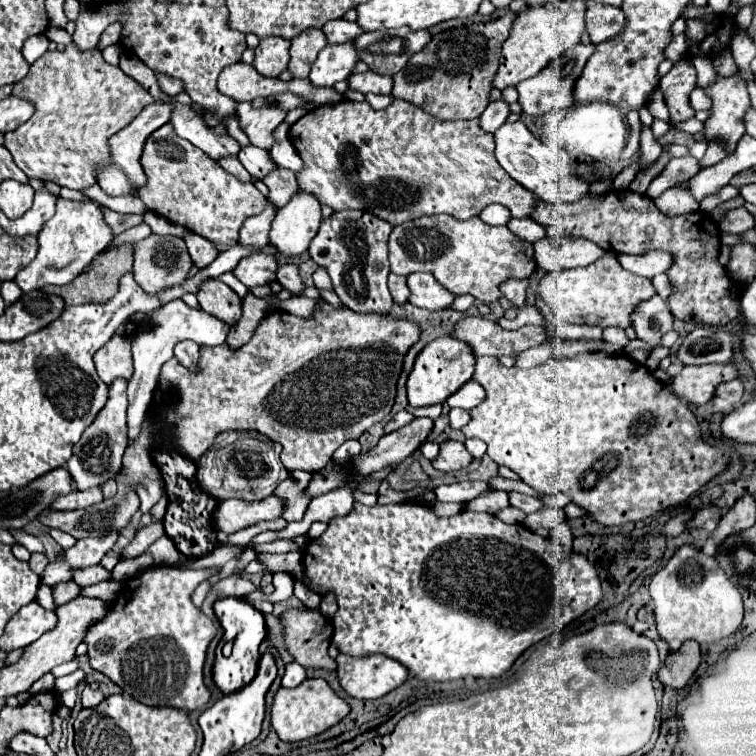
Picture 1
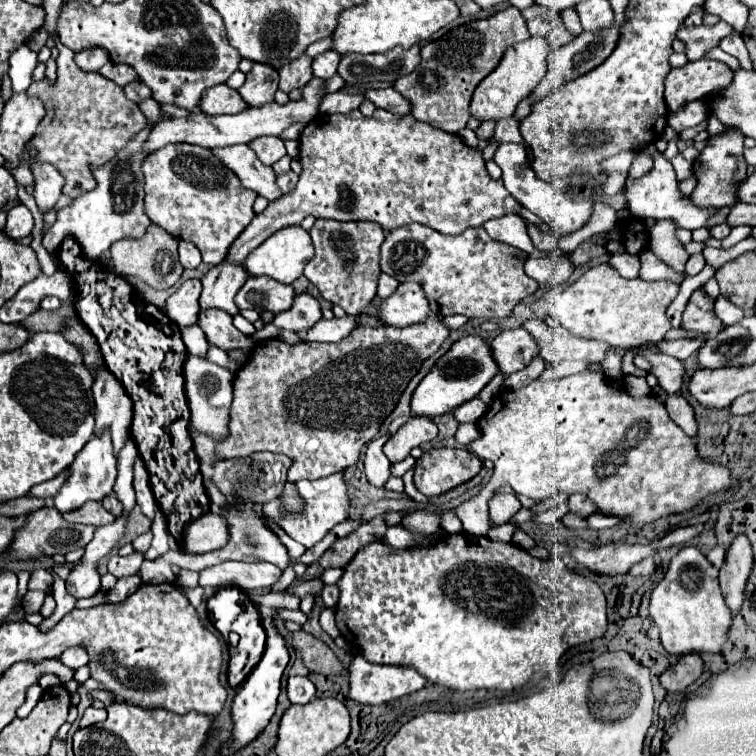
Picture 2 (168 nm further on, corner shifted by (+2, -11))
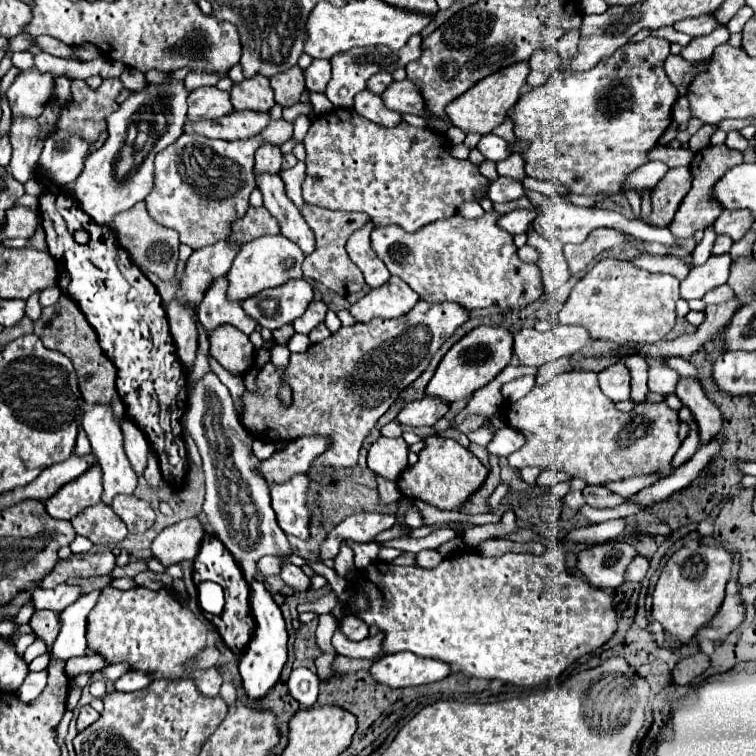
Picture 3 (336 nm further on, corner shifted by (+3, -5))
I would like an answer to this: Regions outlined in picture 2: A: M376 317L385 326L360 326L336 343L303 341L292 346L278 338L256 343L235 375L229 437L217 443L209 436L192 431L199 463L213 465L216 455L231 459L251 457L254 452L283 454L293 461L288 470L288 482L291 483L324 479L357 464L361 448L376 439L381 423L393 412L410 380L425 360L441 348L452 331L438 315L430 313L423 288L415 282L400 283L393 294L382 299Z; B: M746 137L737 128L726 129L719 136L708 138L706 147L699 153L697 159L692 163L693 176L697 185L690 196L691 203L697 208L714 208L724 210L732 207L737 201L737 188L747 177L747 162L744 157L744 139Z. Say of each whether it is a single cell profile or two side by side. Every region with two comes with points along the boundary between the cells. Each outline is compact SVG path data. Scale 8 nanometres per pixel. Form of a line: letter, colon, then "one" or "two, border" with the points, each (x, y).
A: two, border (431, 314), (411, 325), (401, 327), (385, 326)
B: one

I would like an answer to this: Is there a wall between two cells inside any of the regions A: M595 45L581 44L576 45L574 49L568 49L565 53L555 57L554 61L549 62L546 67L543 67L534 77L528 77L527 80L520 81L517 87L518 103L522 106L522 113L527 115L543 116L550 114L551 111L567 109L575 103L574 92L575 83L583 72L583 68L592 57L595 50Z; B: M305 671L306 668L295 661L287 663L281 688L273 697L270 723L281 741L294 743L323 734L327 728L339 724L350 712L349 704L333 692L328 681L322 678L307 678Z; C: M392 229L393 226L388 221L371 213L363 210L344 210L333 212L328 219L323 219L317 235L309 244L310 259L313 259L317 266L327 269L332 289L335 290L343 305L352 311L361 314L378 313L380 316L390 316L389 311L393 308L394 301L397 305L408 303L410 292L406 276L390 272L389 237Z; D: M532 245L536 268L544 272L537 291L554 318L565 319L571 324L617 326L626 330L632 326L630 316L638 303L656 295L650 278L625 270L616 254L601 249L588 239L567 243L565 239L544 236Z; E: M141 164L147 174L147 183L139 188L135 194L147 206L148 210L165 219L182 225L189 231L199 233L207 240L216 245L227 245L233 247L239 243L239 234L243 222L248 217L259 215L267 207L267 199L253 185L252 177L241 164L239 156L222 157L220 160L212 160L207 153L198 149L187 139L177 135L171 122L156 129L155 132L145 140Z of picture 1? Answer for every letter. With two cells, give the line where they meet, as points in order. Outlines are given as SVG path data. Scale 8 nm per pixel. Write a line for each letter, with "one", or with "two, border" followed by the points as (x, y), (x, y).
A: one
B: two, border (306, 678), (294, 687), (281, 686)
C: two, border (389, 271), (387, 275), (387, 288), (394, 300)
D: two, border (606, 251), (588, 264), (562, 268), (558, 271), (544, 272)
E: two, border (216, 160), (226, 172), (229, 172), (242, 182), (252, 183)

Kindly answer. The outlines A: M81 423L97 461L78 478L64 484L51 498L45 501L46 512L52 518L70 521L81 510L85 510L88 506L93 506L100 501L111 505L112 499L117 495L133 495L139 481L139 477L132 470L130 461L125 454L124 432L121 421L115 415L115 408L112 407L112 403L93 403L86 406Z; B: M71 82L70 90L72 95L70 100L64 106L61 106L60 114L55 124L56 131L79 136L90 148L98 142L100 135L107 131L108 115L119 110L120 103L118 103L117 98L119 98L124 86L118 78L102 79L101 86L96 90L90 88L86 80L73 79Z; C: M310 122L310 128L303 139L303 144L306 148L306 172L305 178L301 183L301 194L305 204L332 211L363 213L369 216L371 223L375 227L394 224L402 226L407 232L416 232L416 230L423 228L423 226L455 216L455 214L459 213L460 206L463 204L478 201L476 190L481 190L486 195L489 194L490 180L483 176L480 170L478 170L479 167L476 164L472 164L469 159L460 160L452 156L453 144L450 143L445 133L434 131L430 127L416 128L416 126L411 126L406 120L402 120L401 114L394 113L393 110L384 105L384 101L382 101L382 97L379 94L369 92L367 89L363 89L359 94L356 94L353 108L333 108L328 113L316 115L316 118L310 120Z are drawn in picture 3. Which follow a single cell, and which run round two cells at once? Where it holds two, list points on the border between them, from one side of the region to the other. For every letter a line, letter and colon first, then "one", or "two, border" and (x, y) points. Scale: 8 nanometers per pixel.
A: two, border (97, 460), (102, 474), (101, 500)
B: one
C: two, border (352, 109), (367, 119), (382, 125), (395, 125), (401, 119)

